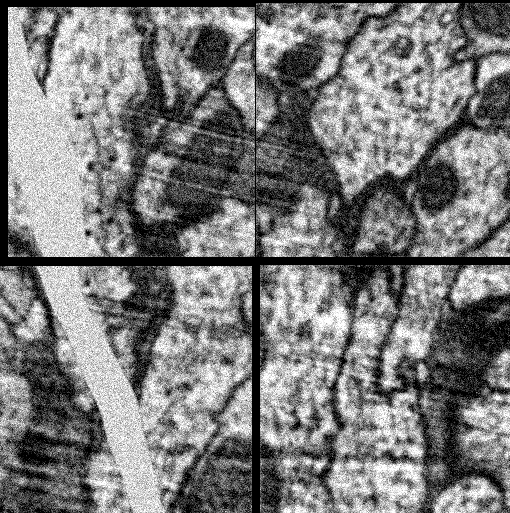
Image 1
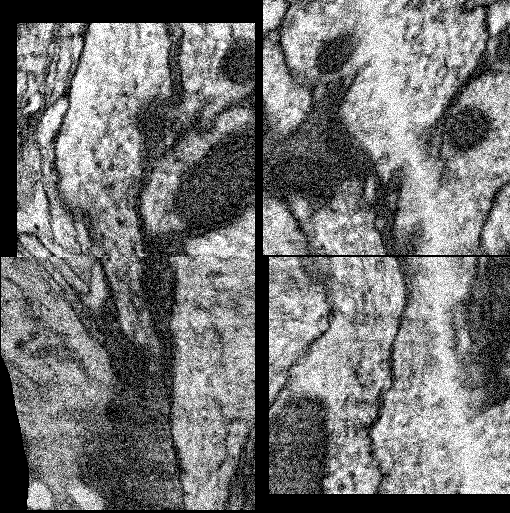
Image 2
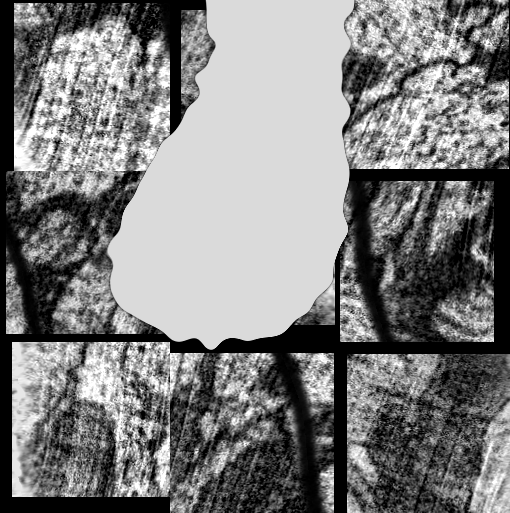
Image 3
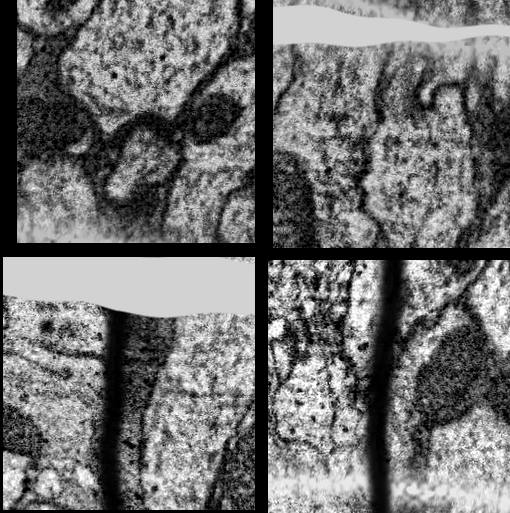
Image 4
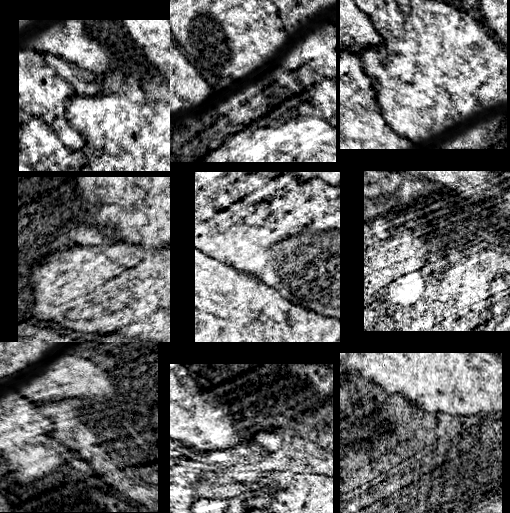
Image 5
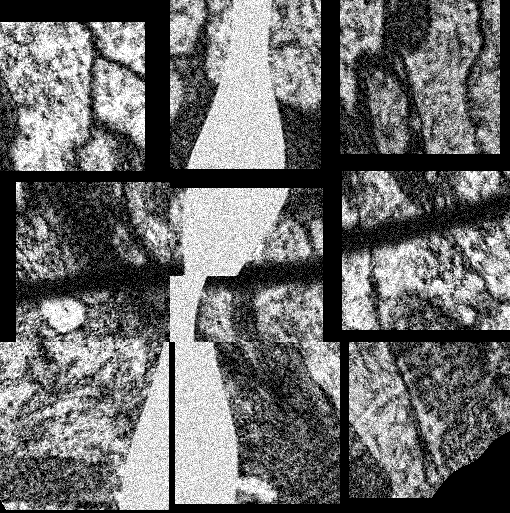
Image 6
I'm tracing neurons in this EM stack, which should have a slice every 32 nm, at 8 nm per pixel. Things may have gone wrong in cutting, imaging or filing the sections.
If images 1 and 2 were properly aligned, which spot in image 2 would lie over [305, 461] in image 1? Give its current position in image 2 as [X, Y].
[356, 414]

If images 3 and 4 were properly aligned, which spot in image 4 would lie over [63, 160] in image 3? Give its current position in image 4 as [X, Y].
[221, 344]

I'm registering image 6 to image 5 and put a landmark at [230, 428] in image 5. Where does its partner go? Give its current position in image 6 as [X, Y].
[30, 203]

